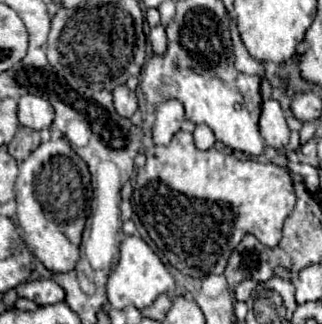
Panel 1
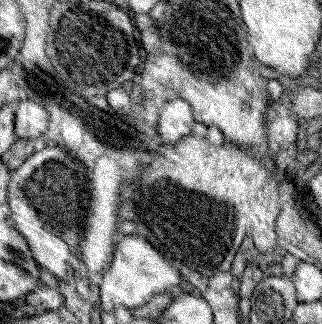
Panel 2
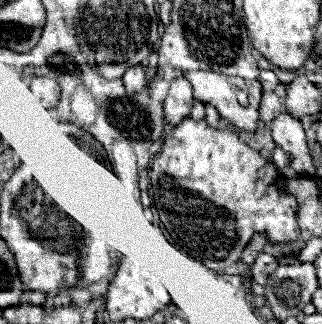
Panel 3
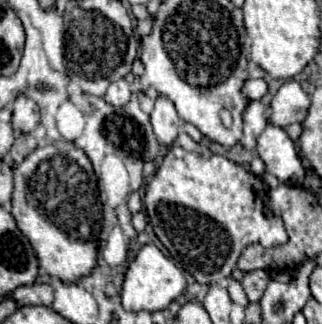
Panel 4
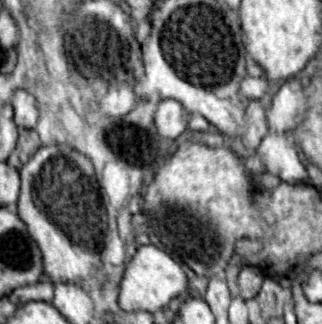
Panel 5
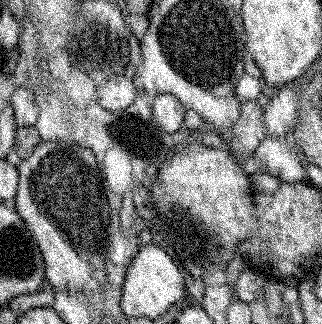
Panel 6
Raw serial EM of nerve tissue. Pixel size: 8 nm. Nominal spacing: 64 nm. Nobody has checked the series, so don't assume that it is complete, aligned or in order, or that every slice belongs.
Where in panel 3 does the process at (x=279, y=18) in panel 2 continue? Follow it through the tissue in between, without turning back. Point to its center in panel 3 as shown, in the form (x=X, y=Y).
(x=280, y=9)

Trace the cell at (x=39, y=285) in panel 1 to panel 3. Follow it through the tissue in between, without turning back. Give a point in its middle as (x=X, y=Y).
(x=18, y=315)

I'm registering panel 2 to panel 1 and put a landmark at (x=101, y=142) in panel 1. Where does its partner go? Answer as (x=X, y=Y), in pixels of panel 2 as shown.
(x=97, y=141)

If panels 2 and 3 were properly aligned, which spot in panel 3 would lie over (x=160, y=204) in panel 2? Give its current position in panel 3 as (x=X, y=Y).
(x=163, y=195)

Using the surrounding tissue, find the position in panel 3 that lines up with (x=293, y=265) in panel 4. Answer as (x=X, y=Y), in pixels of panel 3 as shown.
(x=301, y=253)

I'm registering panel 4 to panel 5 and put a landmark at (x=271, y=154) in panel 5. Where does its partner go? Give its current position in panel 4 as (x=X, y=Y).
(x=267, y=154)

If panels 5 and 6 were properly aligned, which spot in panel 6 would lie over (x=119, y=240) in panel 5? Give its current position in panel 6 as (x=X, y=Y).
(x=120, y=235)

